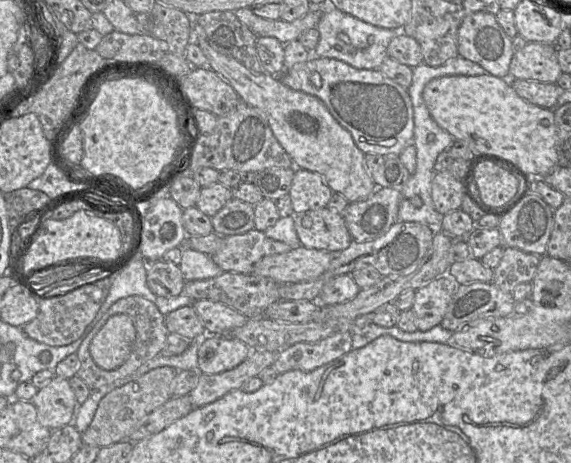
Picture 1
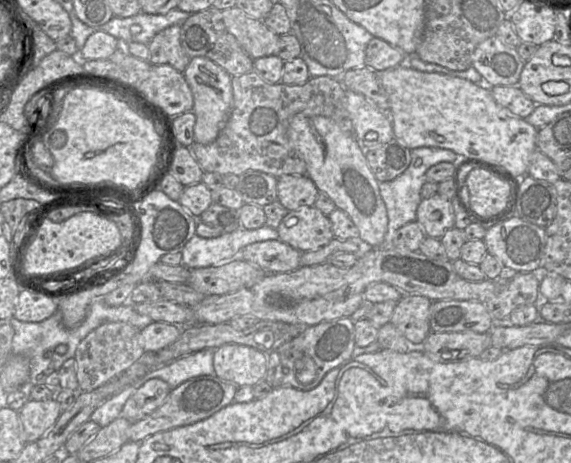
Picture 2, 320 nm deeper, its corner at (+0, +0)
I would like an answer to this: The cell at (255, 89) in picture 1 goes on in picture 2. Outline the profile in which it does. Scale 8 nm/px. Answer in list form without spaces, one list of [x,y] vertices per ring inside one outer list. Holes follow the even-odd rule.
[[[297,113],[287,129],[287,137],[306,163],[307,176],[320,192],[327,194],[336,208],[344,211],[356,225],[359,238],[379,247],[388,227],[386,205],[380,195],[379,181],[371,171],[366,151],[353,132],[345,132],[332,119],[319,115]]]

